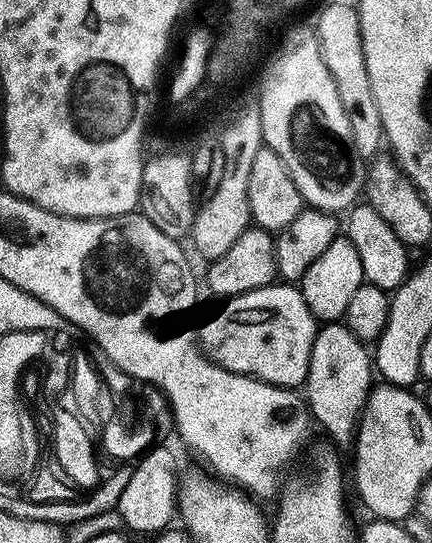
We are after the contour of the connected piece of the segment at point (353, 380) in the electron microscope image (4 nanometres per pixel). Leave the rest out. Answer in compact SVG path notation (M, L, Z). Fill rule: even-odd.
M327 322L316 332L304 384L305 404L311 418L320 423L340 447L353 444L358 418L374 378L374 365L365 342L353 335L343 322Z

